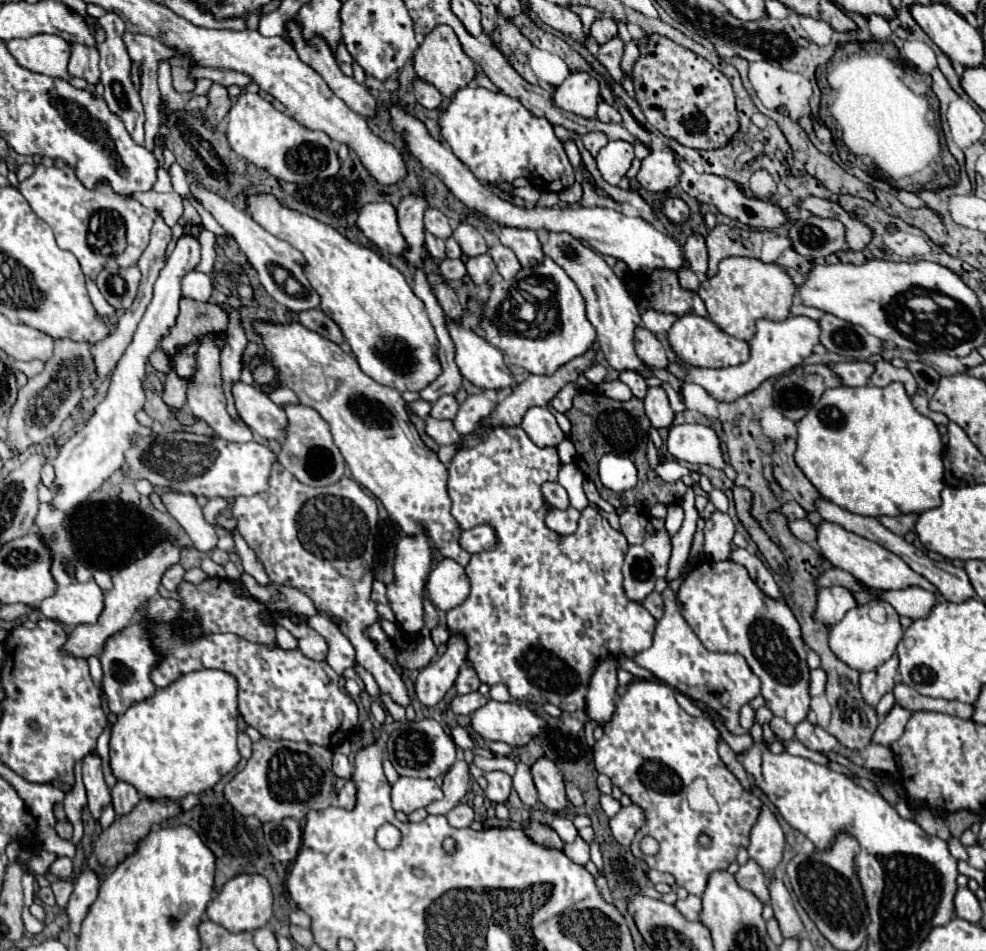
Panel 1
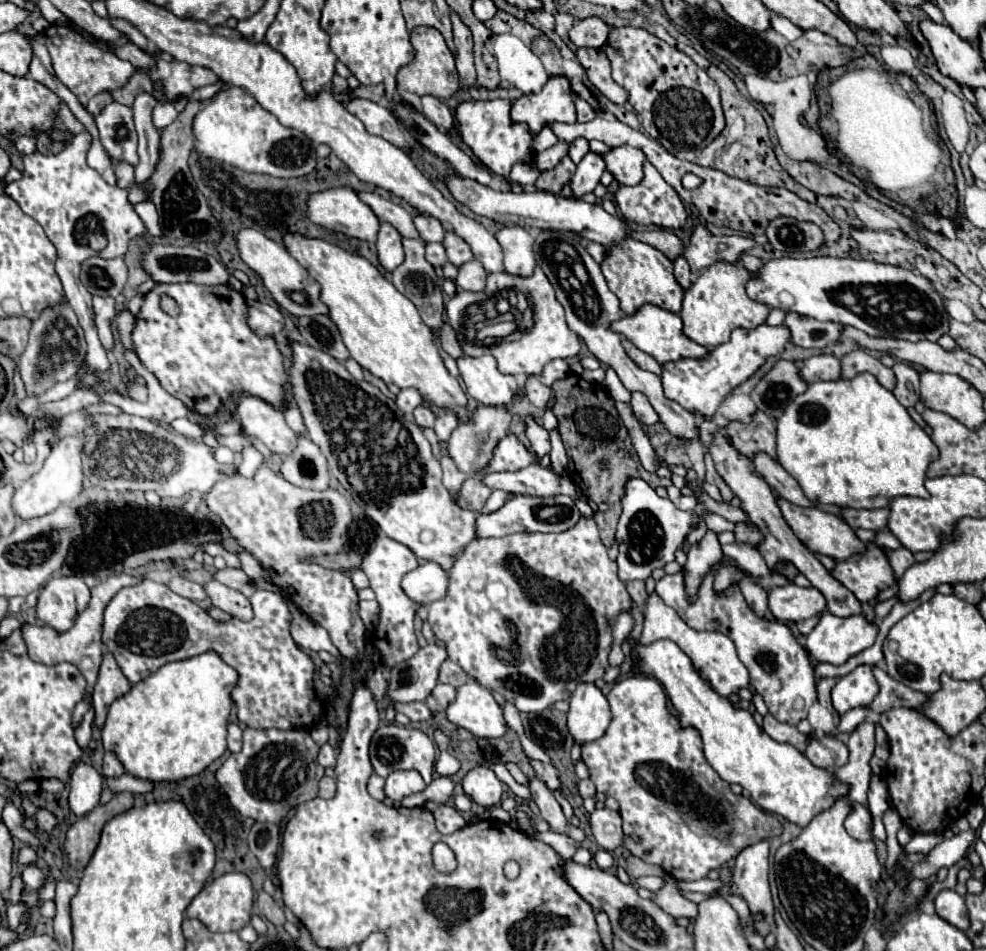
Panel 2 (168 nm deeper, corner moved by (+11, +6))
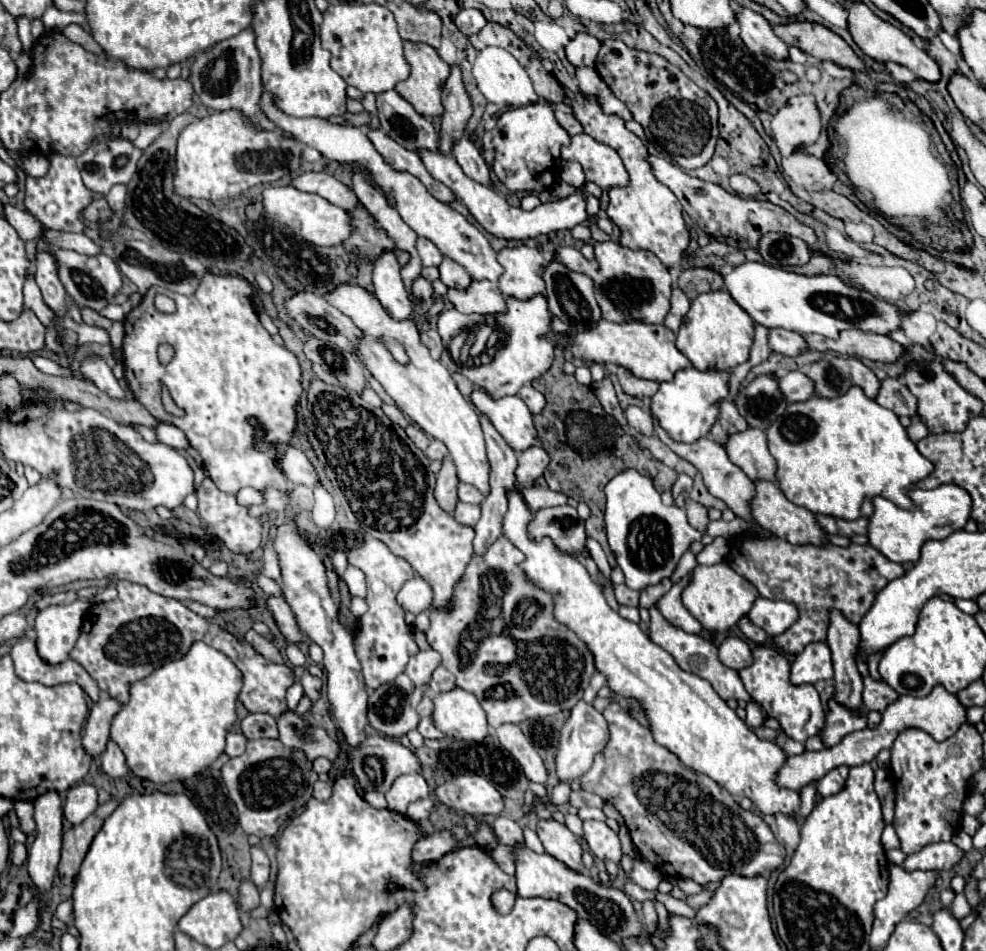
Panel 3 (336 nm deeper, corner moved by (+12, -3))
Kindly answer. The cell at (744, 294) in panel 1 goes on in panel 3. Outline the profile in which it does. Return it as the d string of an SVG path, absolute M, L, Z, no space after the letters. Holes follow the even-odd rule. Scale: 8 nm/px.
M726 290L704 292L692 300L688 314L678 330L676 348L700 370L716 364L718 368L734 368L748 360L750 346L754 340L754 320L734 304L734 298Z

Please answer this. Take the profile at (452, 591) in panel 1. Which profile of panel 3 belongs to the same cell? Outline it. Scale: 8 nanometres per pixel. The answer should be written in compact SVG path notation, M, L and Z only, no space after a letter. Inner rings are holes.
M420 576L408 580L398 592L398 604L412 614L420 614L428 610L432 606L432 600L434 600L434 592L430 592L430 584L426 584L426 580L422 580Z

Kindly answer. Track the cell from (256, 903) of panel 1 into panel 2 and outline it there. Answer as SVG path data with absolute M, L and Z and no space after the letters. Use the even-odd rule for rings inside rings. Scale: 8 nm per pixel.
M225 873L203 887L203 891L187 907L187 917L199 919L213 933L229 933L239 931L249 923L251 907L253 907L253 887L249 877L245 873Z

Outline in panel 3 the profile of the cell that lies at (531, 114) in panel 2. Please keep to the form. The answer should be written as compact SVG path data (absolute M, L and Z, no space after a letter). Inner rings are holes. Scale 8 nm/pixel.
M528 104L522 108L506 110L492 132L484 132L484 158L496 176L512 192L540 192L558 180L562 158L560 148L570 144L570 134L558 124L550 104Z

